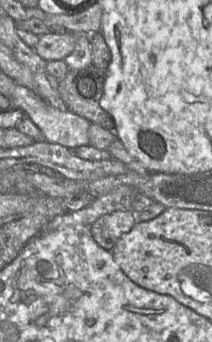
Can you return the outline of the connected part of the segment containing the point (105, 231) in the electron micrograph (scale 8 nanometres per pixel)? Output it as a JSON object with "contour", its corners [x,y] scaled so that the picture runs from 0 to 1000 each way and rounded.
{"contour":[[[552,614],[467,635],[429,661],[443,702],[481,725],[524,734],[552,702],[604,681],[646,646],[627,614]]]}

